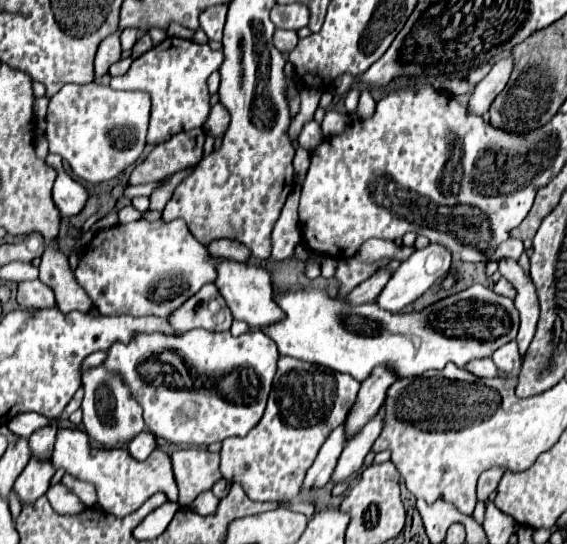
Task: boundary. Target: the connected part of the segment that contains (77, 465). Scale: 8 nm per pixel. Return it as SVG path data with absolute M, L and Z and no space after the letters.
M62 427L58 431L58 439L52 453L52 465L56 469L64 469L66 473L74 475L76 479L88 481L96 485L98 491L98 505L116 517L126 517L132 511L136 511L146 499L150 499L154 493L164 493L168 501L178 501L178 487L172 475L172 463L170 457L156 449L150 453L146 461L136 461L128 455L126 449L92 449L90 439L84 431L76 427Z

